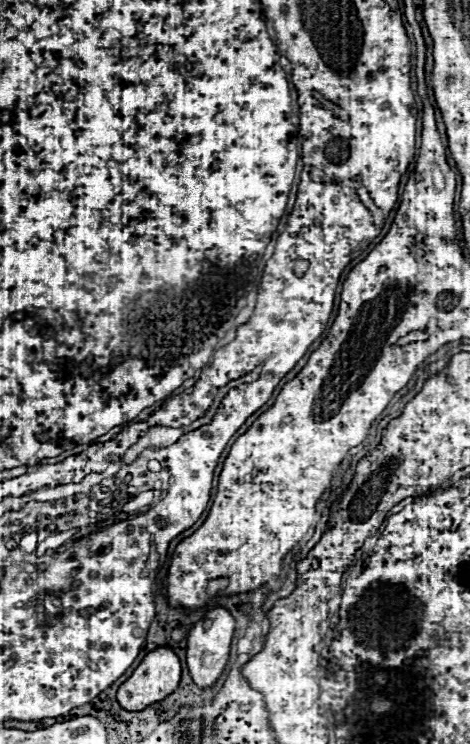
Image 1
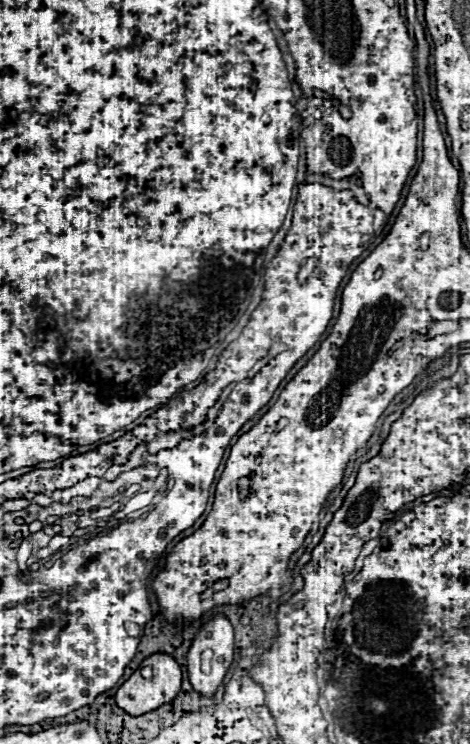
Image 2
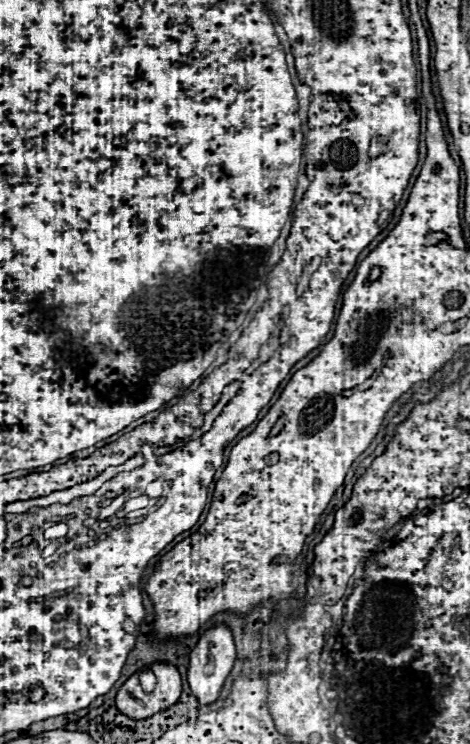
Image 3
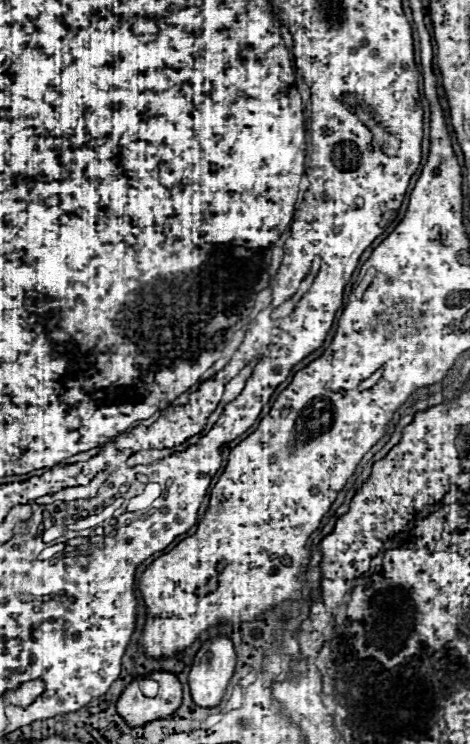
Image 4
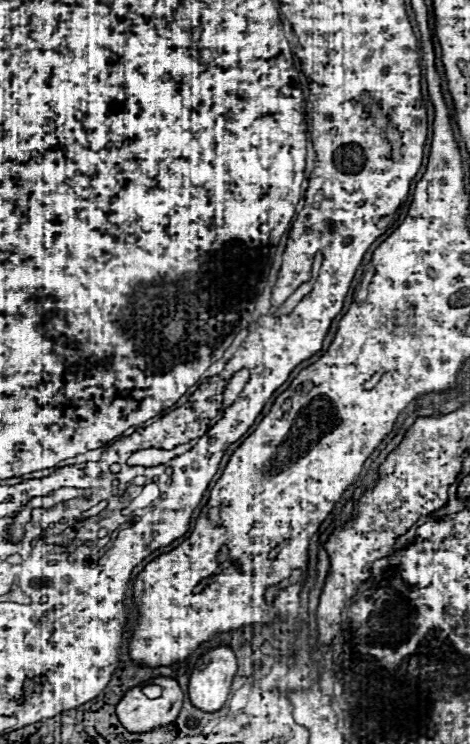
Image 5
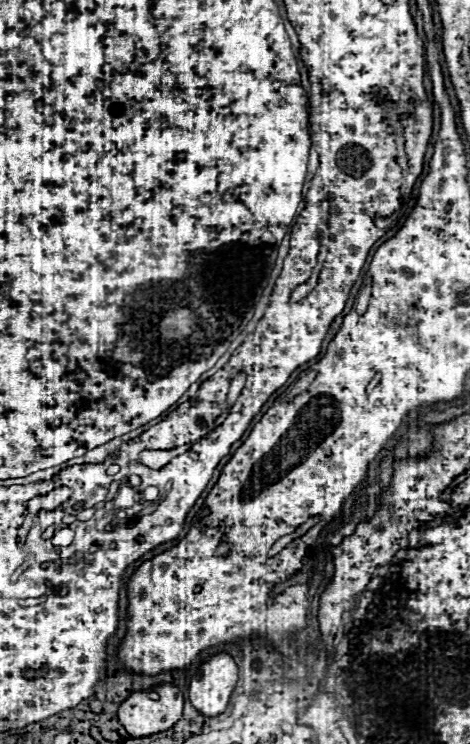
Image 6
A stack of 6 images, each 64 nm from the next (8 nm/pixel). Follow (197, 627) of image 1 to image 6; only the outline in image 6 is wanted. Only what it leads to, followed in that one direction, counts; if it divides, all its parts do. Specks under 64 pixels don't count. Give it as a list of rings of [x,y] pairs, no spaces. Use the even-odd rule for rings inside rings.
[[[230,654],[210,656],[190,682],[190,702],[204,716],[218,716],[226,710],[238,680],[238,668]]]

